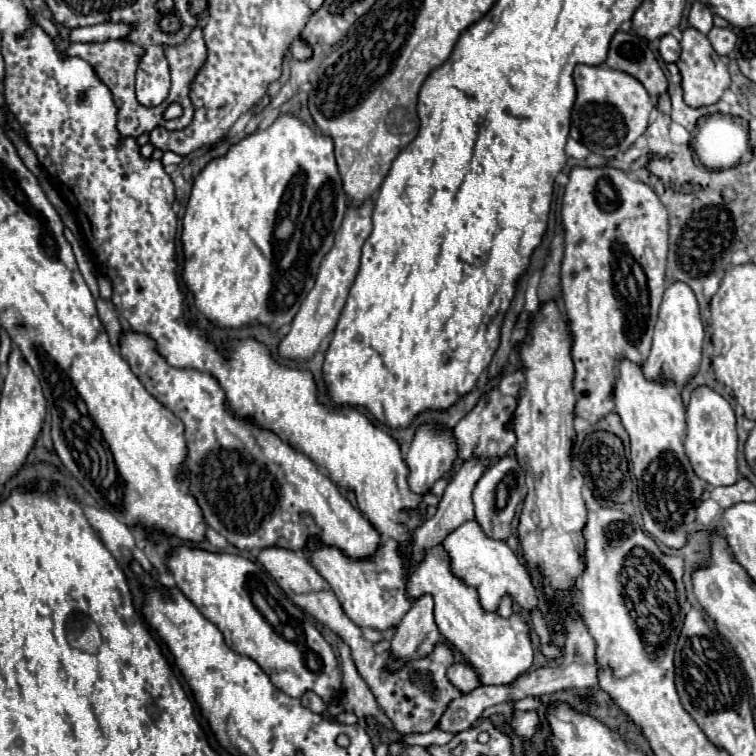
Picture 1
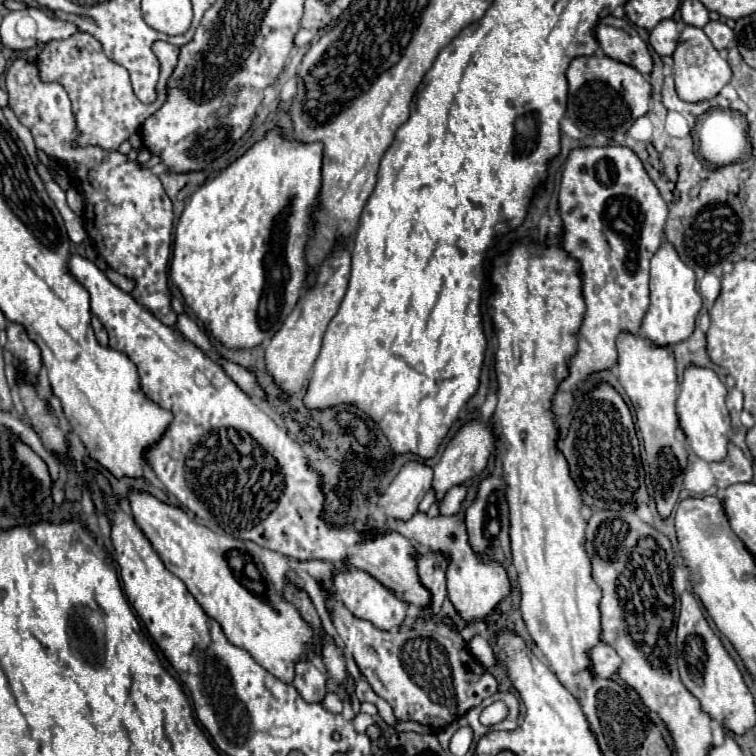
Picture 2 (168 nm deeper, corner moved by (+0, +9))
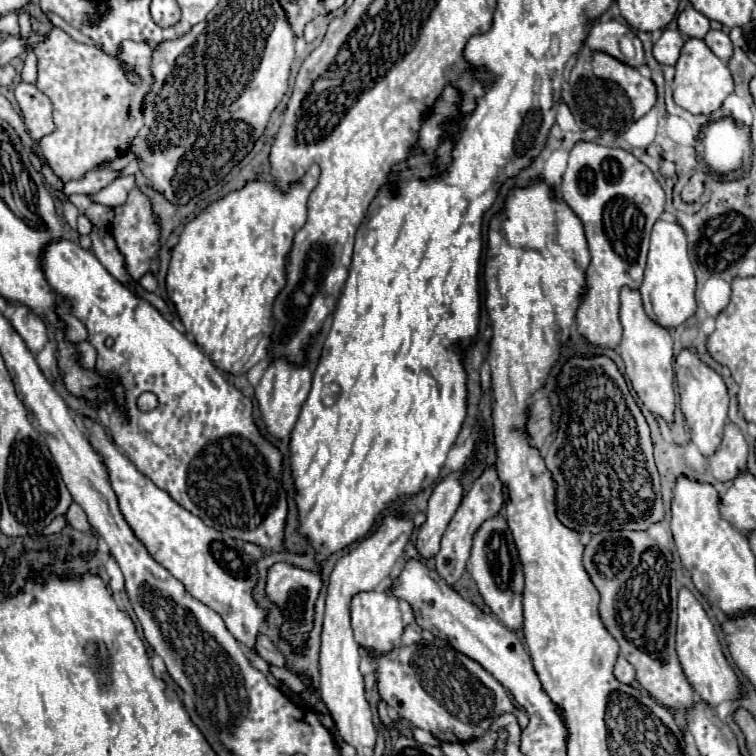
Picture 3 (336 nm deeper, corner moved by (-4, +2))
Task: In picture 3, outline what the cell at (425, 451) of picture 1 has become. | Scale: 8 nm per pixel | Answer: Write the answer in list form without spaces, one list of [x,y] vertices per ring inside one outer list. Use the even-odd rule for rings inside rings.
[[[388,515],[384,525],[370,537],[358,543],[356,549],[338,559],[328,585],[324,629],[322,629],[322,647],[320,647],[320,697],[336,723],[338,735],[354,745],[356,753],[362,753],[364,747],[374,749],[376,729],[372,723],[372,711],[364,697],[364,677],[358,669],[360,647],[352,637],[350,627],[350,601],[356,593],[362,591],[386,591],[403,569],[402,551],[412,535],[412,521],[408,517],[394,519]]]

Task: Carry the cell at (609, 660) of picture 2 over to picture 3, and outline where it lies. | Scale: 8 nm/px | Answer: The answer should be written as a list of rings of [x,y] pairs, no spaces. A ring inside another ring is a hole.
[[[618,657],[616,667],[614,667],[614,675],[616,675],[616,679],[620,683],[632,683],[634,677],[636,677],[636,671],[634,671],[634,667],[624,657]]]

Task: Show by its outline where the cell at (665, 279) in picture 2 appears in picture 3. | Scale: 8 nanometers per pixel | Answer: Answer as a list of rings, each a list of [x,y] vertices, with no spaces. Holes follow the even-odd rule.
[[[656,221],[650,237],[650,251],[648,261],[644,269],[644,281],[640,285],[644,309],[656,323],[664,327],[678,327],[696,311],[694,301],[694,289],[696,289],[696,277],[692,263],[688,259],[688,241],[686,231],[676,221]]]

